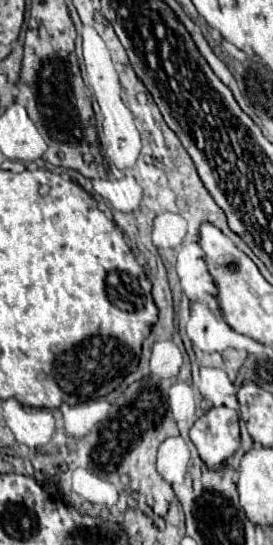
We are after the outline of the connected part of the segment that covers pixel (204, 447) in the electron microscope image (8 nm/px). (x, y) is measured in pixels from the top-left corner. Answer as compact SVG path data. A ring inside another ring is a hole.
M225 405L211 407L191 427L191 441L209 467L221 467L239 449L239 413Z

